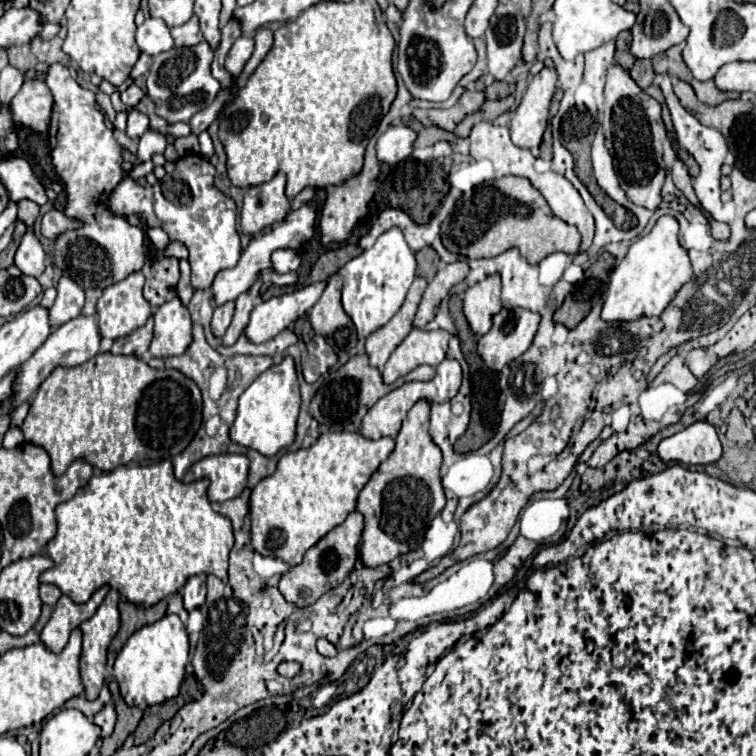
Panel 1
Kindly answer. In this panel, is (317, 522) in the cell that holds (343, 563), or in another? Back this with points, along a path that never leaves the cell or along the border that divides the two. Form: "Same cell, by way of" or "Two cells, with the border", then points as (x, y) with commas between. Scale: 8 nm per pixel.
Two cells, with the border (291, 567), (301, 564), (304, 554), (312, 546), (315, 546), (330, 530), (342, 524), (348, 517), (348, 514), (356, 511)

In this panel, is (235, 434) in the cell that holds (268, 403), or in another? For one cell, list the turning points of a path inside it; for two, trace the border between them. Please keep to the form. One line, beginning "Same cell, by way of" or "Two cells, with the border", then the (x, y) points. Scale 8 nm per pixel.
Same cell, by way of (240, 418)

